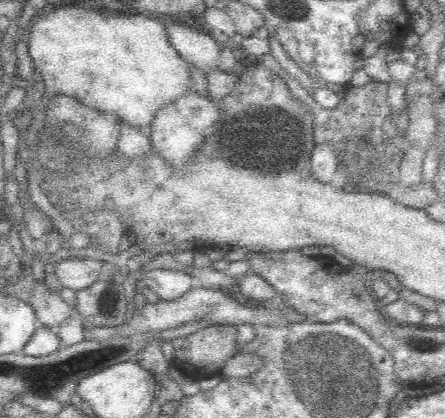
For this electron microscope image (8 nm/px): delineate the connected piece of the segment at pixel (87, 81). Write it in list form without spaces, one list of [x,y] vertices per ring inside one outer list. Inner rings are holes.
[[[64,2],[64,6],[54,6],[54,10],[38,14],[32,20],[32,32],[26,34],[36,76],[46,84],[44,100],[48,102],[58,94],[78,98],[78,102],[98,112],[116,114],[124,128],[128,124],[130,130],[146,130],[144,134],[150,138],[158,114],[170,102],[192,92],[190,64],[172,48],[164,20],[86,10],[82,6],[88,4]]]

